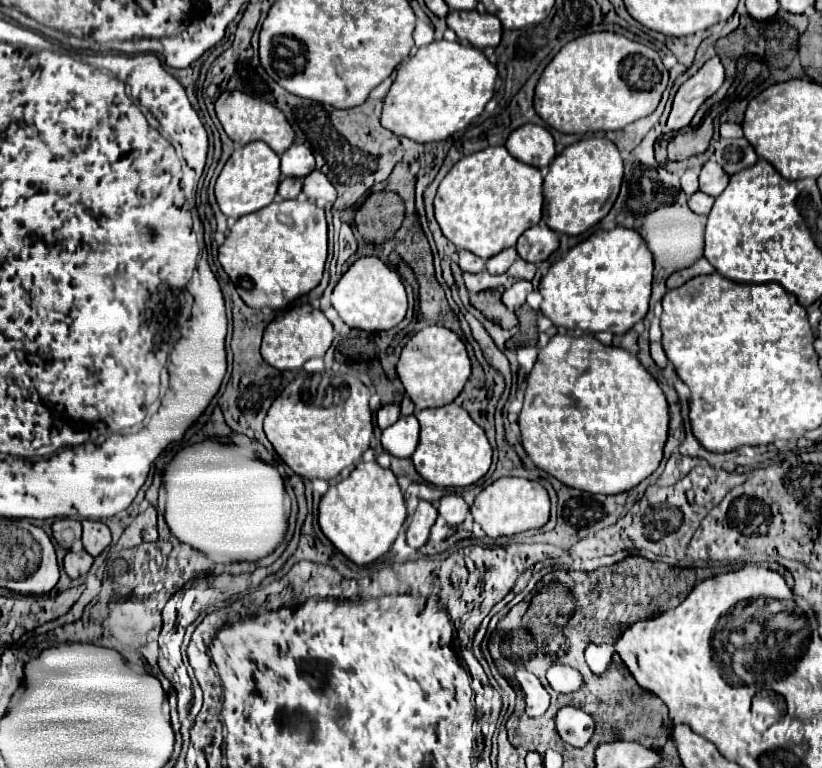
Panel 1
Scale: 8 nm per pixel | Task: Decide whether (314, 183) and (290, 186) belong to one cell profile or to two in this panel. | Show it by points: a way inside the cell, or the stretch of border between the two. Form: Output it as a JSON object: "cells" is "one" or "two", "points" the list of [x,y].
{"cells":"two","points":[[284,200],[294,200],[300,195],[303,188],[302,180]]}

